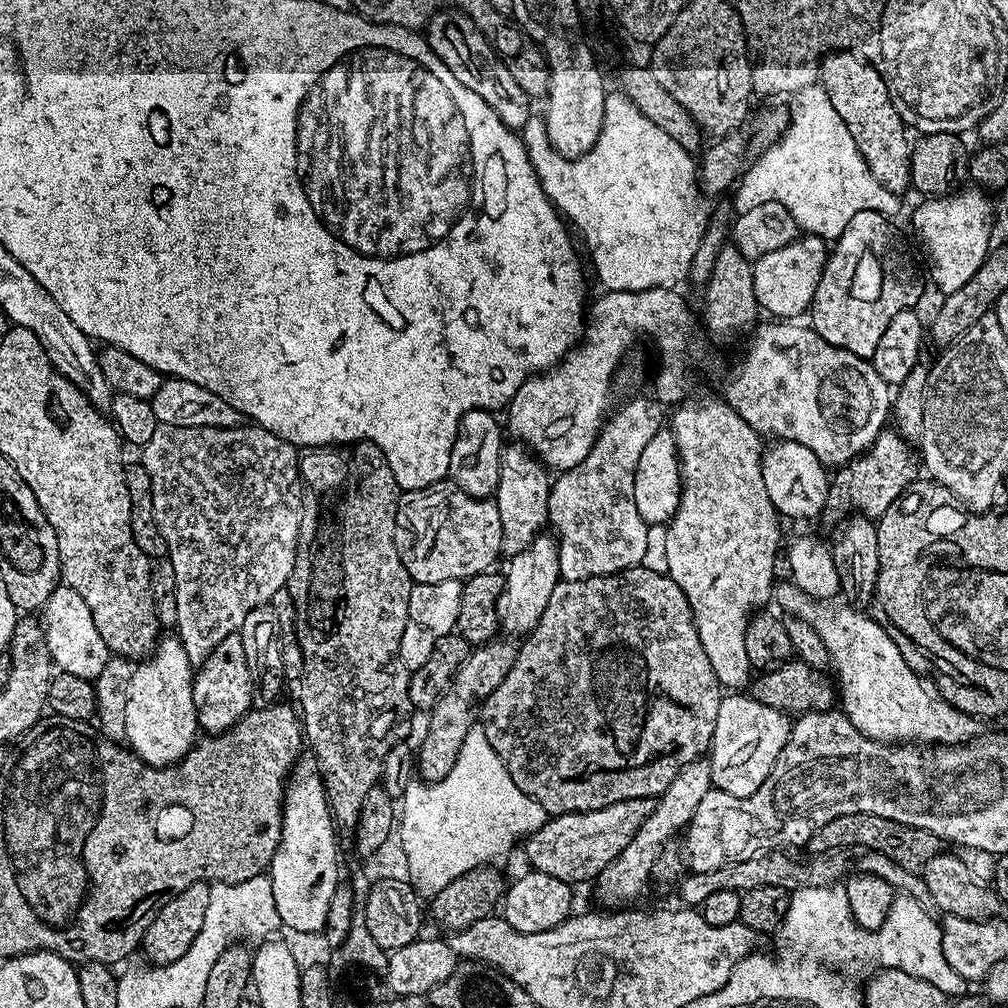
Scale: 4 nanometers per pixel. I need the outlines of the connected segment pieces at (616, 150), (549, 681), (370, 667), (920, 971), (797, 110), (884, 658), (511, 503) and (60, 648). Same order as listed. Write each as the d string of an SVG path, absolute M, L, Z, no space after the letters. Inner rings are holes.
M621 92L607 93L604 97L603 104L603 130L600 131L598 142L595 143L586 154L580 156L576 160L566 159L553 150L549 136L546 134L545 122L541 115L529 115L526 126L521 129L521 140L524 148L527 150L527 157L530 158L531 165L534 166L535 174L539 178L539 184L543 188L543 192L551 201L552 207L560 213L561 217L573 229L584 235L584 240L588 243L588 252L592 255L592 268L596 271L596 276L605 285L603 286L610 292L641 292L642 290L650 290L651 288L676 288L680 286L683 280L689 279L692 271L692 259L698 250L700 240L704 236L704 228L708 225L708 217L710 215L710 207L703 200L699 181L698 166L695 157L680 146L678 142L671 138L660 126L655 126L629 99Z
M637 566L609 576L585 580L561 579L554 586L554 594L550 594L550 602L546 602L546 610L542 610L542 618L527 633L524 642L524 645L519 645L514 666L510 666L510 674L506 674L502 686L498 686L485 702L479 723L490 746L494 746L496 756L504 760L506 770L510 778L514 778L518 790L541 804L549 817L567 812L598 810L602 806L626 802L630 798L658 798L689 762L701 759L711 749L722 686L714 674L714 666L710 666L710 658L706 658L706 650L702 650L690 602L669 576Z
M353 442L339 446L309 448L301 451L299 457L300 483L302 485L300 533L296 539L296 561L286 585L290 598L294 598L298 646L302 650L304 659L302 678L298 681L298 688L300 688L298 712L302 717L302 736L307 747L308 744L312 747L311 755L315 759L316 767L320 769L320 781L324 784L324 793L328 795L328 807L332 810L335 827L341 833L352 834L355 833L356 823L362 814L362 802L366 802L366 794L370 794L370 790L381 783L386 754L390 754L390 750L394 750L394 746L403 744L409 739L408 731L412 728L411 720L414 715L408 689L410 670L400 657L402 630L406 630L410 590L414 583L406 566L402 566L402 558L398 554L396 545L396 511L402 490L386 462L386 454L382 454L382 450L376 444Z
M897 895L892 902L892 908L888 912L888 921L883 926L885 933L892 935L892 942L883 948L884 968L897 968L903 972L908 972L912 976L917 976L920 980L930 982L930 986L938 986L944 995L949 998L963 996L966 992L966 982L954 970L954 966L946 964L946 956L937 951L935 947L928 948L924 939L939 941L941 925L931 920L932 917L923 906L905 895ZM915 938L920 939L916 948L912 946Z
M811 84L802 89L802 91L795 93L791 97L792 109L787 109L787 125L783 132L777 137L775 141L768 147L765 147L760 153L761 156L756 161L749 163L743 171L743 175L739 177L738 183L735 185L734 193L736 197L733 198L731 207L735 209L737 213L744 212L746 210L756 209L759 205L766 202L778 202L789 211L793 216L794 222L799 226L801 233L809 236L819 236L821 240L825 242L834 242L840 237L846 230L846 226L850 226L850 218L854 218L854 214L858 214L862 210L874 210L875 212L881 212L883 216L889 218L895 217L895 212L899 210L900 204L898 201L897 193L886 190L880 181L874 178L874 174L870 174L870 170L866 166L866 162L862 158L862 154L858 150L858 146L854 146L854 138L850 138L850 130L846 130L846 122L842 122L842 118L838 118L838 110L834 110L834 106L830 106L830 98L824 92L823 87Z
M791 582L775 585L774 600L775 603L780 603L790 615L797 616L804 624L809 624L816 631L817 638L824 643L824 648L832 659L831 671L838 685L838 700L841 705L844 703L842 711L850 723L864 736L893 746L902 744L955 746L969 743L981 735L981 721L977 717L968 715L967 712L958 710L952 703L945 700L935 687L925 683L921 673L915 672L906 662L906 658L902 658L902 650L898 650L894 638L890 638L884 627L873 620L867 611L848 602L816 600L812 596L807 596L799 586Z
M505 443L500 449L498 486L494 493L498 518L502 522L502 553L508 558L529 548L537 536L545 531L548 524L548 499L552 493L549 469L523 444L511 443Z
M57 586L44 605L42 615L44 644L53 665L61 672L74 674L79 680L95 681L96 676L102 674L102 666L106 666L110 653L106 642L102 642L102 634L98 634L98 626L94 626L90 606L82 602L82 594L67 586Z

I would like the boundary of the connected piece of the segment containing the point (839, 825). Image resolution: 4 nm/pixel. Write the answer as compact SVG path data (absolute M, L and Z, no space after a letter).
M842 814L842 818L834 818L831 822L826 822L822 830L815 832L808 839L806 848L812 854L832 852L836 849L851 850L850 848L881 852L898 866L919 873L926 866L926 862L930 862L930 858L940 855L942 841L934 834L930 834L930 830L902 826L898 822L890 822L890 818L878 818L874 814Z

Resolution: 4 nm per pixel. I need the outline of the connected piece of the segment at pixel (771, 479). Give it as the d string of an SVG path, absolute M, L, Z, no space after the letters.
M776 440L773 448L763 453L762 482L766 482L766 494L774 502L781 517L789 516L792 520L812 520L821 515L824 503L828 501L830 472L821 464L810 446L802 446L793 440Z

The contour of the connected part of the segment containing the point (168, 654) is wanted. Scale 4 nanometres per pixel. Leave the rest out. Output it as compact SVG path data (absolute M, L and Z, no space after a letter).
M172 634L157 639L150 655L133 667L130 690L126 690L124 740L145 764L153 764L155 768L177 764L196 743L198 725L192 697L193 675L194 666L188 661L182 642Z

